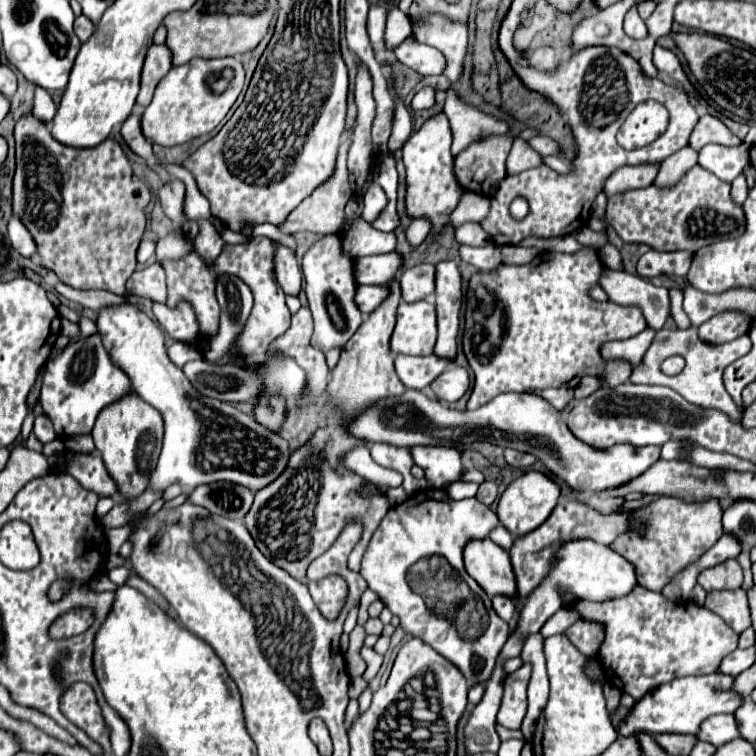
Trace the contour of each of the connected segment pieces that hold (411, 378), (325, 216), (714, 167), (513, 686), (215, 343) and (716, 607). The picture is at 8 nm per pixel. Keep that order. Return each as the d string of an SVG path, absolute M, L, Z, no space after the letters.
M397 355L395 357L395 371L407 389L425 389L433 383L449 367L449 361L439 359L435 355L427 357L409 357Z
M339 149L339 169L337 169L337 173L327 181L327 183L323 183L319 189L315 189L305 201L303 201L303 205L299 205L291 215L289 215L289 219L283 223L283 225L279 225L279 229L283 231L283 233L297 233L297 231L313 231L313 233L321 233L321 235L327 235L327 233L341 233L341 229L343 229L343 225L345 225L345 213L343 213L343 209L345 209L345 203L351 199L351 187L349 187L349 181L347 181L347 169L345 169L345 165L343 165L343 161L345 161L345 157L347 157L347 151L343 151L343 149Z
M705 145L699 151L699 165L721 181L733 183L733 179L739 177L741 171L749 165L749 145Z
M523 664L519 671L509 673L505 679L505 695L497 713L497 723L509 729L519 729L527 713L527 683L531 679L531 665Z
M233 275L219 277L217 299L221 305L221 327L219 335L207 345L205 353L207 361L219 361L221 357L227 357L231 343L235 341L237 333L243 329L253 307L251 289L239 277Z
M743 589L711 591L705 599L705 607L723 617L735 633L743 633L747 627L751 627L747 593L743 593Z

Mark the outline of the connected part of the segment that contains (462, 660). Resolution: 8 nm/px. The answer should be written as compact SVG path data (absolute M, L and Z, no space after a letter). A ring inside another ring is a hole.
M425 489L413 497L409 497L405 503L395 505L387 511L383 517L381 525L371 537L371 543L363 555L361 561L361 575L367 581L369 589L379 595L383 605L401 619L401 629L407 635L421 637L425 643L429 643L433 649L437 649L443 657L447 657L451 663L455 663L467 677L469 685L473 683L485 683L491 677L491 671L495 667L495 659L505 645L509 637L509 627L507 623L491 609L491 599L483 589L469 579L469 575L463 569L463 547L471 539L485 539L493 527L499 525L497 515L487 507L481 505L475 497L473 499L463 499L463 501L453 501L447 497L445 491L433 491ZM431 555L441 555L445 557L457 573L465 579L465 583L471 587L473 593L477 593L485 605L487 605L487 615L489 615L489 627L483 631L481 637L477 639L463 639L455 625L447 621L445 617L435 617L421 595L415 595L407 583L407 569L419 561L421 557L431 557Z

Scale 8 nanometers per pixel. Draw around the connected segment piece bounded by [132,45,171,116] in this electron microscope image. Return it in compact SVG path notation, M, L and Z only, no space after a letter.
M151 45L143 63L141 91L139 91L137 103L133 106L133 115L143 114L145 107L151 103L157 83L167 75L169 69L171 69L171 51L167 49L167 45Z

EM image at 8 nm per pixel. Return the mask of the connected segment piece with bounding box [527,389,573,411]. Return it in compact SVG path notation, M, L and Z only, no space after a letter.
M529 389L527 393L535 393L535 395L543 397L545 401L551 401L551 405L553 405L557 411L561 411L561 409L573 399L573 391L571 391L571 389L543 389L543 391L539 391L539 389Z

